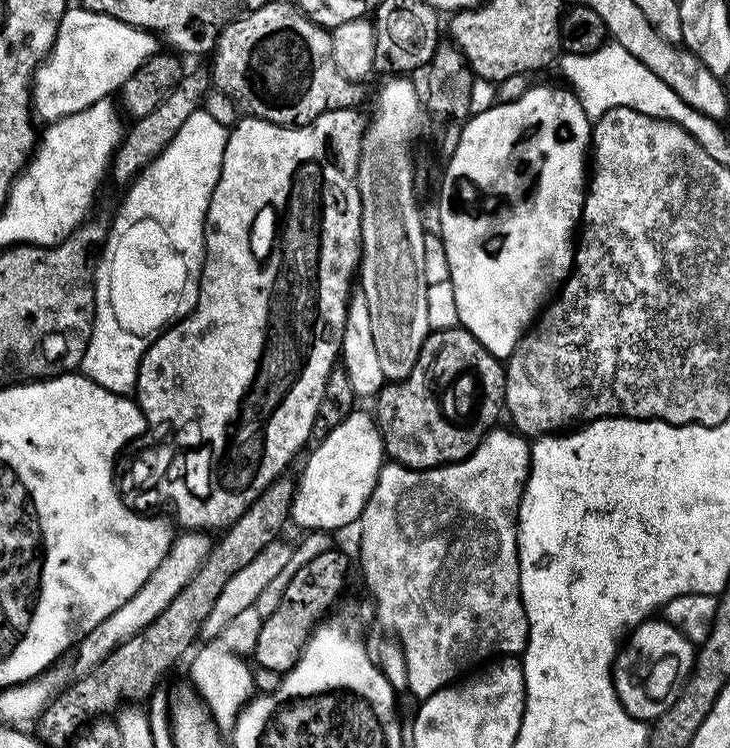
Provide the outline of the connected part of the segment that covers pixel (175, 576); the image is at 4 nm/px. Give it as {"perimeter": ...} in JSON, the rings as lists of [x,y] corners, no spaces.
{"perimeter":[[[189,529],[179,533],[173,539],[171,550],[143,584],[142,589],[138,590],[138,593],[134,594],[126,603],[123,603],[110,618],[104,619],[90,634],[79,641],[76,648],[76,651],[78,650],[76,664],[80,668],[84,668],[80,670],[96,667],[117,645],[142,632],[158,614],[162,614],[162,610],[166,610],[170,602],[181,592],[186,582],[201,568],[206,557],[212,552],[214,540],[209,536],[211,535],[207,531]]]}

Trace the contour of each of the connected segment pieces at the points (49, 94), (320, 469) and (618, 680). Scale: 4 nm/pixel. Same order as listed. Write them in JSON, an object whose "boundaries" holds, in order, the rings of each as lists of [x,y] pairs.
{"boundaries":[[[[69,6],[64,10],[64,17],[56,30],[56,40],[47,56],[40,61],[30,80],[30,108],[44,119],[44,122],[53,122],[63,116],[74,114],[93,106],[100,99],[109,99],[119,93],[123,84],[139,67],[158,52],[157,37],[143,28],[135,28],[113,16],[101,12],[91,12],[89,8]]],[[[363,410],[350,413],[337,426],[329,428],[323,433],[324,441],[313,450],[304,464],[304,473],[298,476],[298,487],[292,499],[290,513],[291,523],[297,524],[303,530],[335,533],[335,528],[344,528],[347,524],[355,525],[364,512],[366,502],[374,490],[380,477],[380,470],[386,463],[384,439],[380,436],[380,429],[373,417]]],[[[649,618],[632,629],[616,653],[616,663],[612,666],[612,682],[617,686],[616,696],[629,714],[638,720],[651,721],[654,716],[652,704],[659,700],[667,701],[695,663],[696,648],[678,629],[667,624],[663,618]]]]}

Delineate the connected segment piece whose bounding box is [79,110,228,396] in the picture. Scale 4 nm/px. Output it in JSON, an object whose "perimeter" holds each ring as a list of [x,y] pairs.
{"perimeter":[[[197,110],[190,114],[186,122],[182,123],[182,128],[178,130],[178,134],[174,134],[172,141],[156,155],[155,160],[151,161],[135,180],[131,181],[130,187],[127,189],[129,192],[125,194],[124,201],[121,202],[120,209],[116,212],[116,217],[110,220],[108,241],[104,244],[104,251],[100,253],[100,259],[96,266],[96,317],[94,318],[94,330],[92,331],[90,342],[86,346],[86,354],[79,366],[79,371],[83,375],[94,381],[98,386],[102,386],[107,392],[117,392],[119,396],[128,396],[136,387],[138,366],[153,340],[173,322],[187,316],[198,302],[200,271],[204,269],[204,225],[208,219],[208,203],[212,197],[214,186],[220,177],[220,167],[222,167],[222,158],[224,157],[227,141],[228,128],[216,122],[205,110]]]}

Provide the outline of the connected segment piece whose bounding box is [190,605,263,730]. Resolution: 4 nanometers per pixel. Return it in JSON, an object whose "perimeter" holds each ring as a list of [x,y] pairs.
{"perimeter":[[[255,605],[250,606],[235,616],[223,635],[207,641],[203,645],[204,648],[193,655],[195,658],[190,666],[192,686],[202,702],[207,705],[217,727],[222,730],[231,729],[235,725],[238,713],[255,691],[252,672],[245,660],[236,652],[249,653],[255,647],[262,620]]]}

